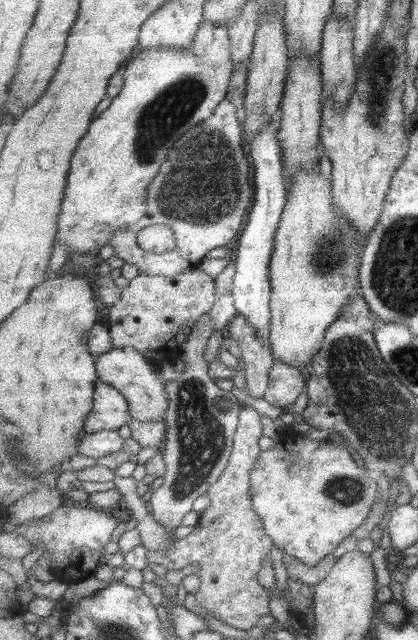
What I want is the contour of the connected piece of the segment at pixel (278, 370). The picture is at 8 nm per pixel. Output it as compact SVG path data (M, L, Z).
M277 357L270 377L272 377L272 381L270 381L271 387L264 398L272 405L282 409L287 405L296 403L300 393L306 391L302 371L282 362Z

